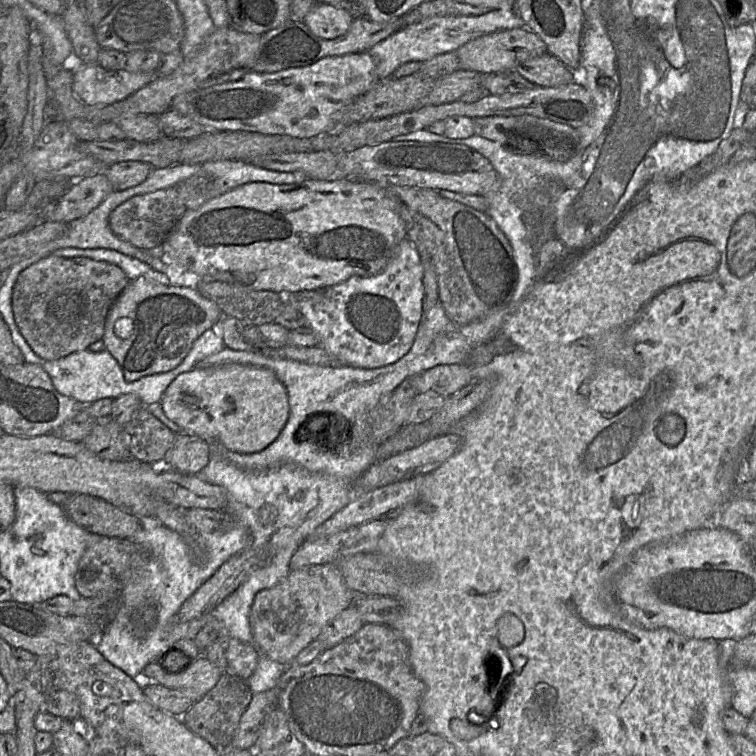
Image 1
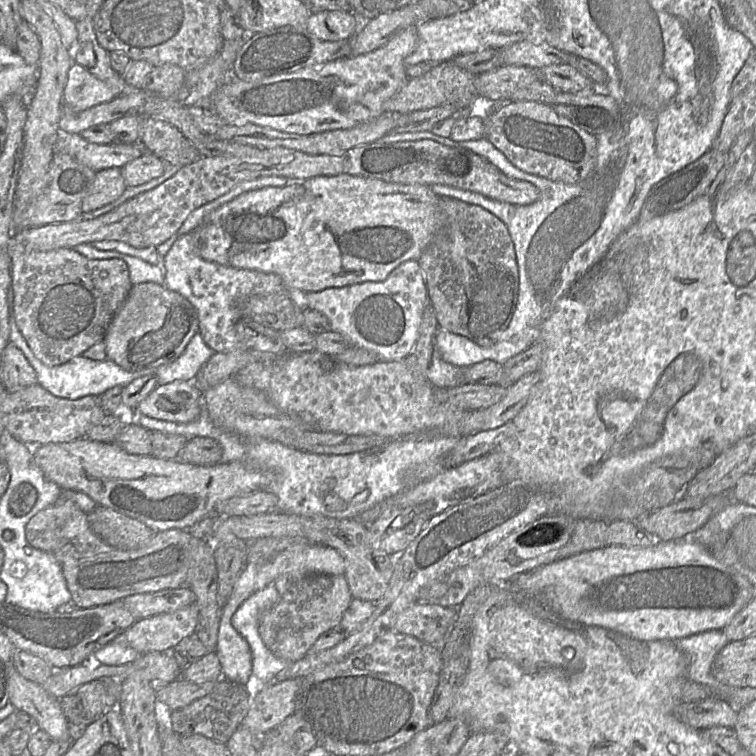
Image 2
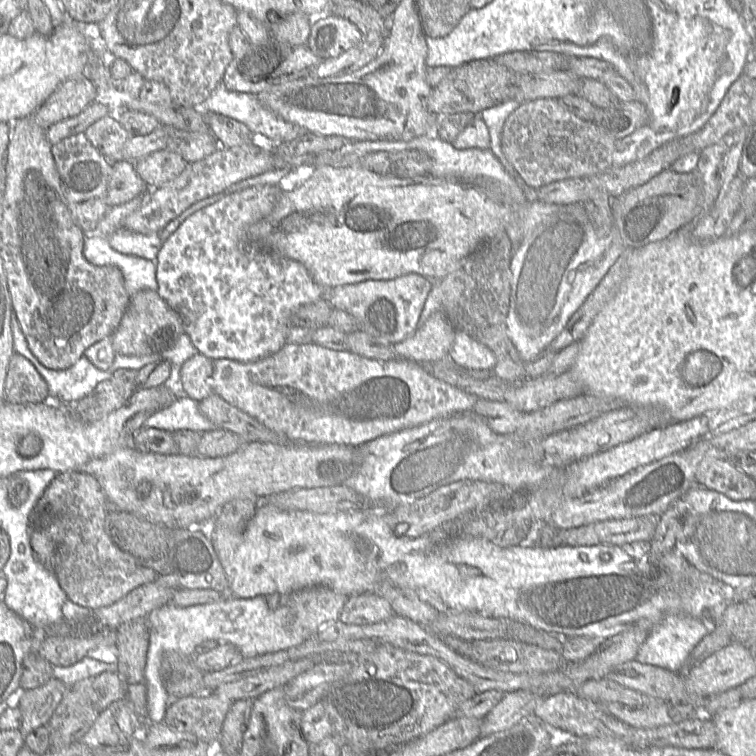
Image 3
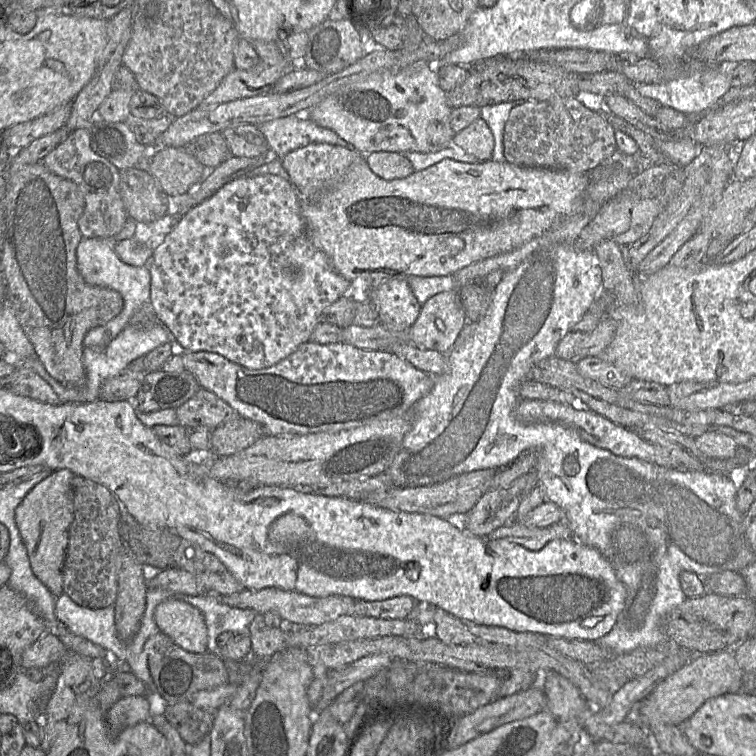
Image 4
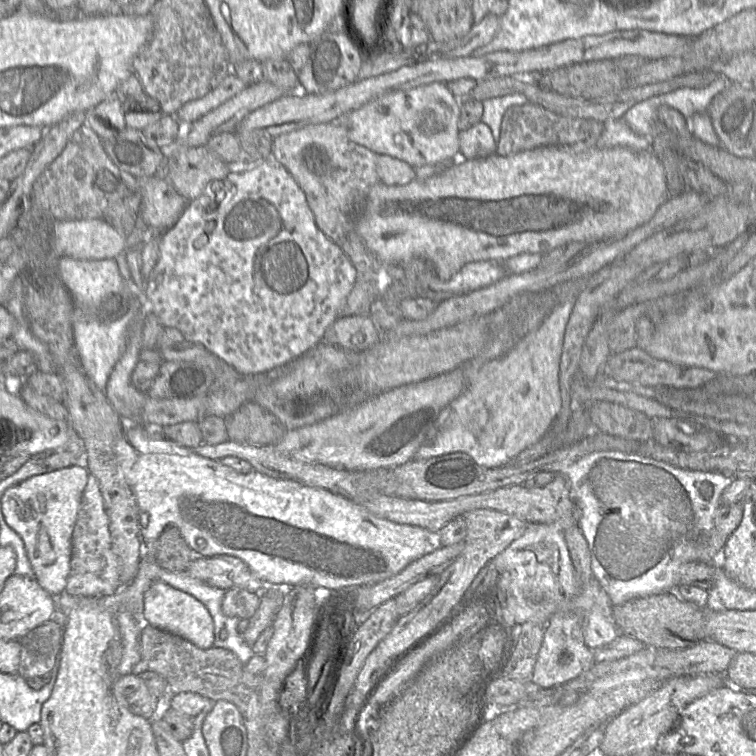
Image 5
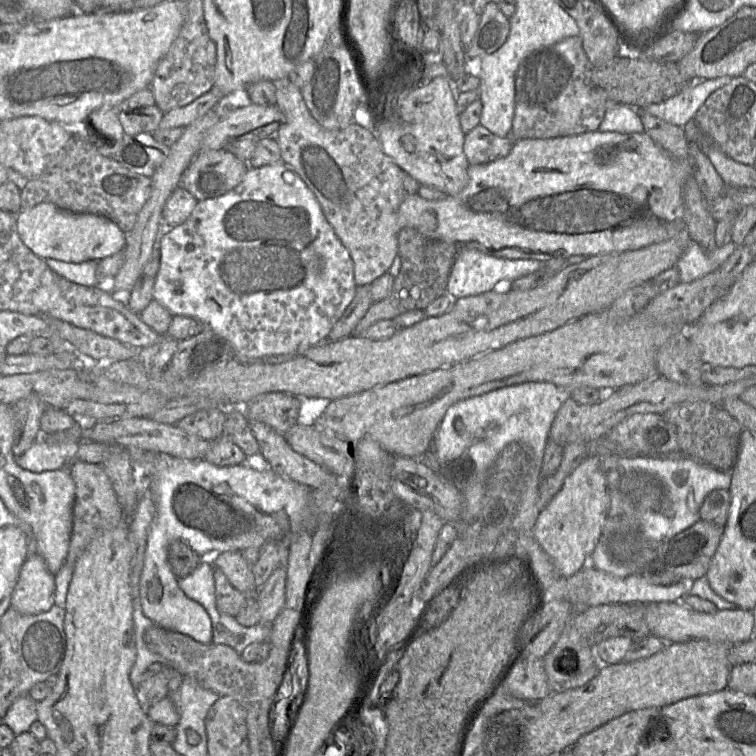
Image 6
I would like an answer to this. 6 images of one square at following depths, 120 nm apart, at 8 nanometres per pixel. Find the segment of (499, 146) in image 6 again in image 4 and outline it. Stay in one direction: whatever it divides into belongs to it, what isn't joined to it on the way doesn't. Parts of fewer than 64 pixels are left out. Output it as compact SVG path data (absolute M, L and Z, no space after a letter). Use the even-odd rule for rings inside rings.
M479 117L454 135L453 145L475 156L479 161L485 161L492 159L494 136L485 120Z

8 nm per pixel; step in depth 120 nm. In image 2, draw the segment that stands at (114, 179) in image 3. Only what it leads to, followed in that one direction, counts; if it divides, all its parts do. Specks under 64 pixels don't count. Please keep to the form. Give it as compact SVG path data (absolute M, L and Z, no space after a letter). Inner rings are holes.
M112 167L97 171L92 188L82 201L83 213L113 202L122 195L126 188L121 168Z

